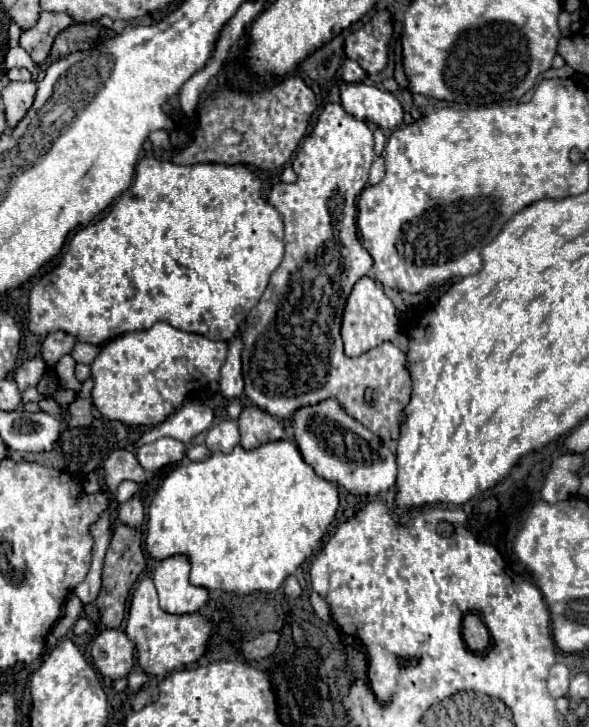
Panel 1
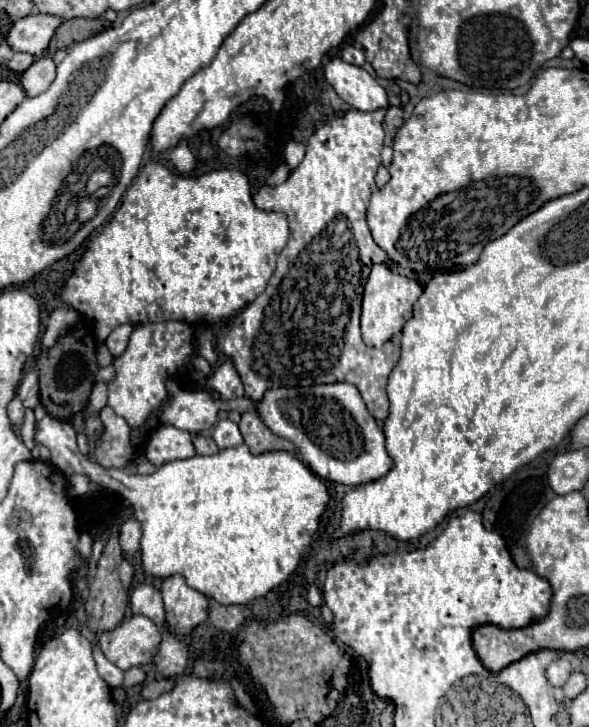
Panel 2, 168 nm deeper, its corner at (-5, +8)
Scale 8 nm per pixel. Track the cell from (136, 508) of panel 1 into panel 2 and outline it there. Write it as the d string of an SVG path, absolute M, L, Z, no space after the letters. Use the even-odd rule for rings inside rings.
M131 516L123 522L119 540L121 540L123 554L127 558L133 558L133 554L139 550L139 540L141 540L141 522L135 516Z

